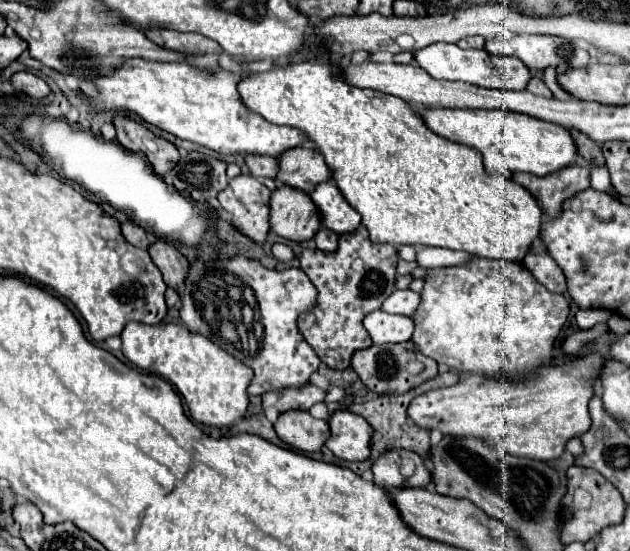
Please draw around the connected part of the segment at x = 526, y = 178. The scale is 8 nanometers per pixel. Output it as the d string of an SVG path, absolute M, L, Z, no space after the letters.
M572 165L546 177L516 171L514 181L532 193L548 219L554 219L562 213L562 201L566 201L566 197L590 187L590 169L590 165Z

